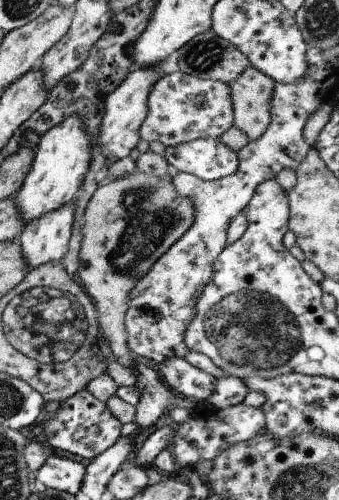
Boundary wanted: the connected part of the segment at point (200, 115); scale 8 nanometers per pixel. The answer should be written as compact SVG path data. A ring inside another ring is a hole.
M177 71L162 75L147 98L148 112L138 129L139 138L174 146L196 138L219 138L233 126L230 87L220 81L199 79Z

